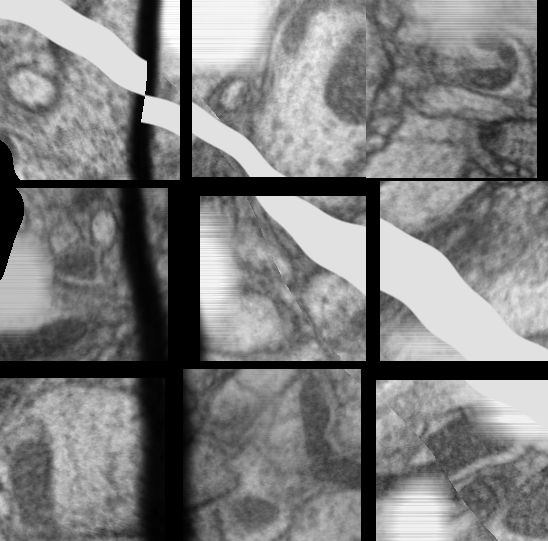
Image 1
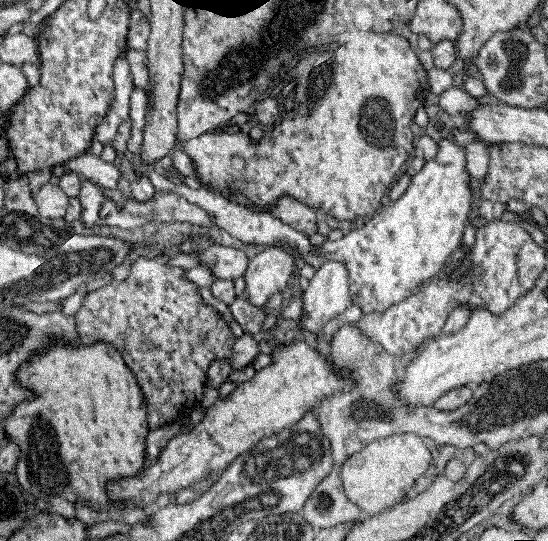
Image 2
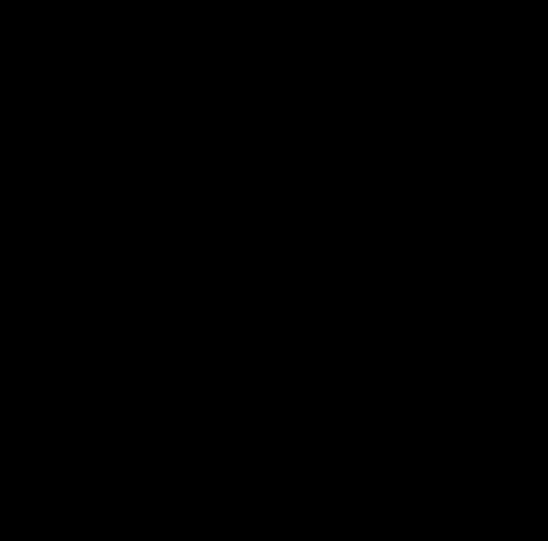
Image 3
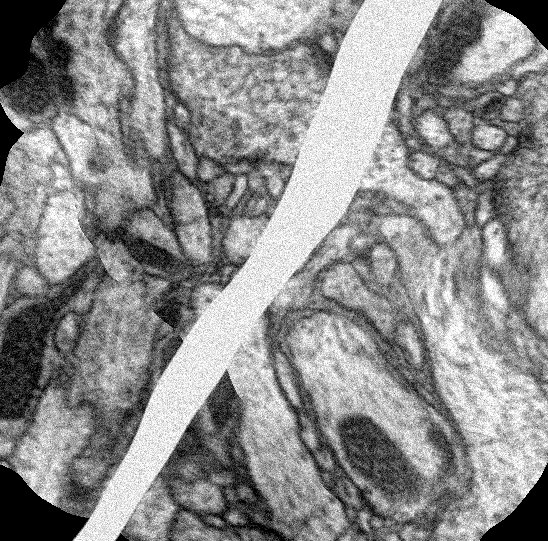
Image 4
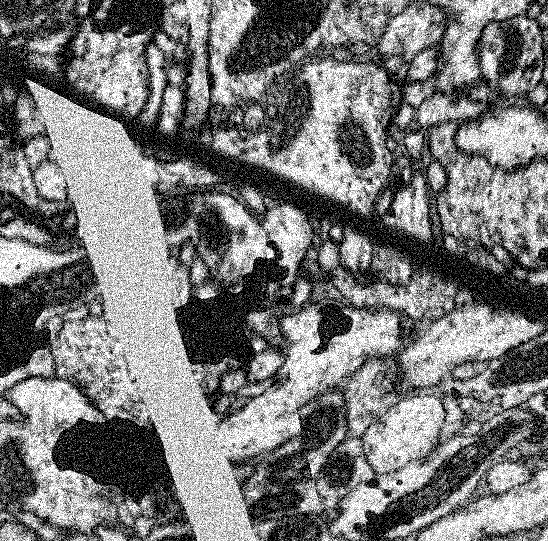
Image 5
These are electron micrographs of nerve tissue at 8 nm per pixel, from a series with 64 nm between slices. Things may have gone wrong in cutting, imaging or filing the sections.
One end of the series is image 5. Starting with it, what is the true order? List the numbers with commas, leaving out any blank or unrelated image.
5, 2, 1, 4

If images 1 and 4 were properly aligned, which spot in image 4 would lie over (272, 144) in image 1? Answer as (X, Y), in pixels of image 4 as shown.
(346, 328)

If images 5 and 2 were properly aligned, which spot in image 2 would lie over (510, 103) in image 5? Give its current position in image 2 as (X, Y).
(527, 106)

